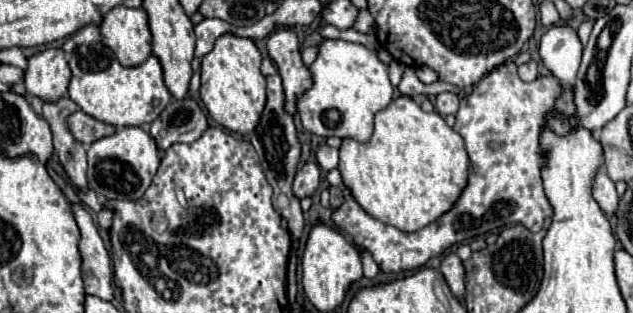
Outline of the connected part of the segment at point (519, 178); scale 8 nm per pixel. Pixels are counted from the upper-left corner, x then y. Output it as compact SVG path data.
M514 62L496 66L460 102L460 108L456 112L454 130L464 140L470 170L466 188L448 212L416 232L402 232L366 214L354 202L350 192L344 190L346 202L332 214L334 222L352 236L356 248L372 252L382 272L416 270L424 266L432 256L442 254L448 246L482 236L502 226L504 222L524 224L528 226L528 230L538 232L544 218L552 214L552 206L544 194L540 178L544 156L538 138L546 122L558 134L568 132L568 122L560 120L558 116L548 116L558 96L560 84L554 76L538 76L534 82L522 82L516 74Z

